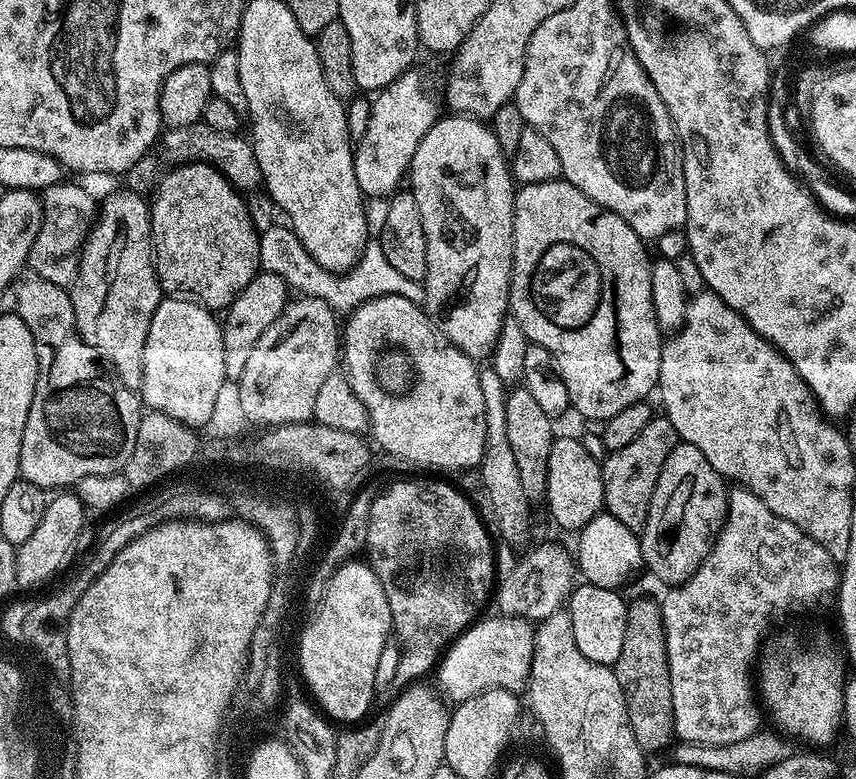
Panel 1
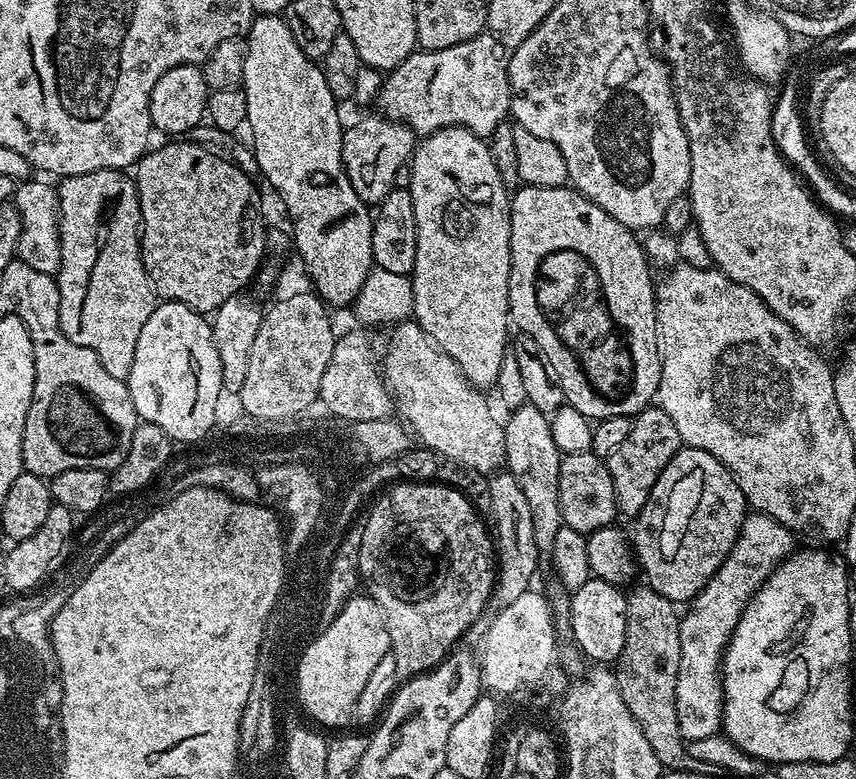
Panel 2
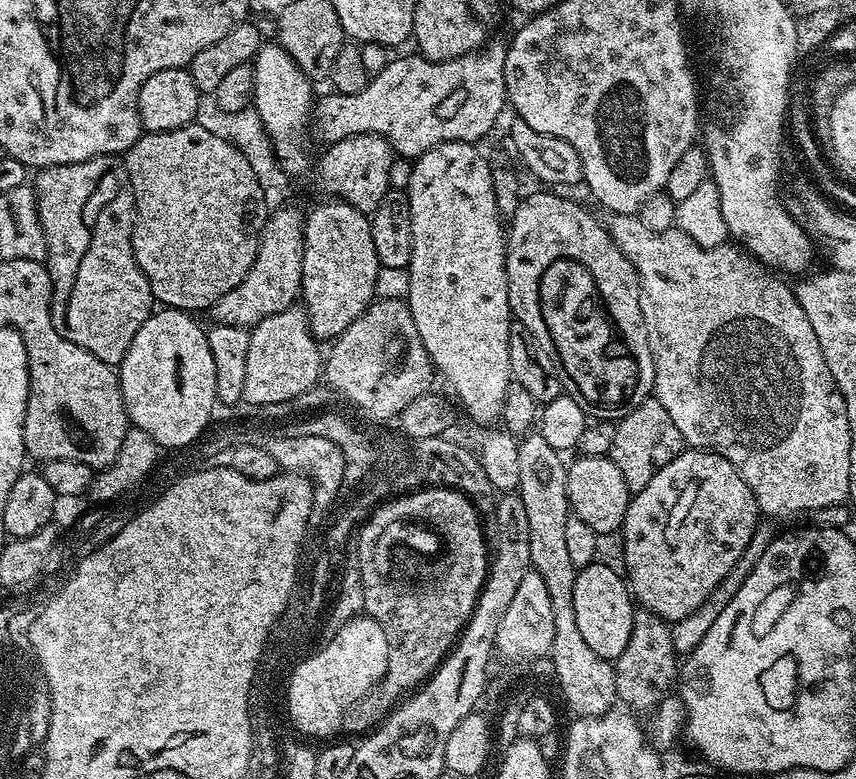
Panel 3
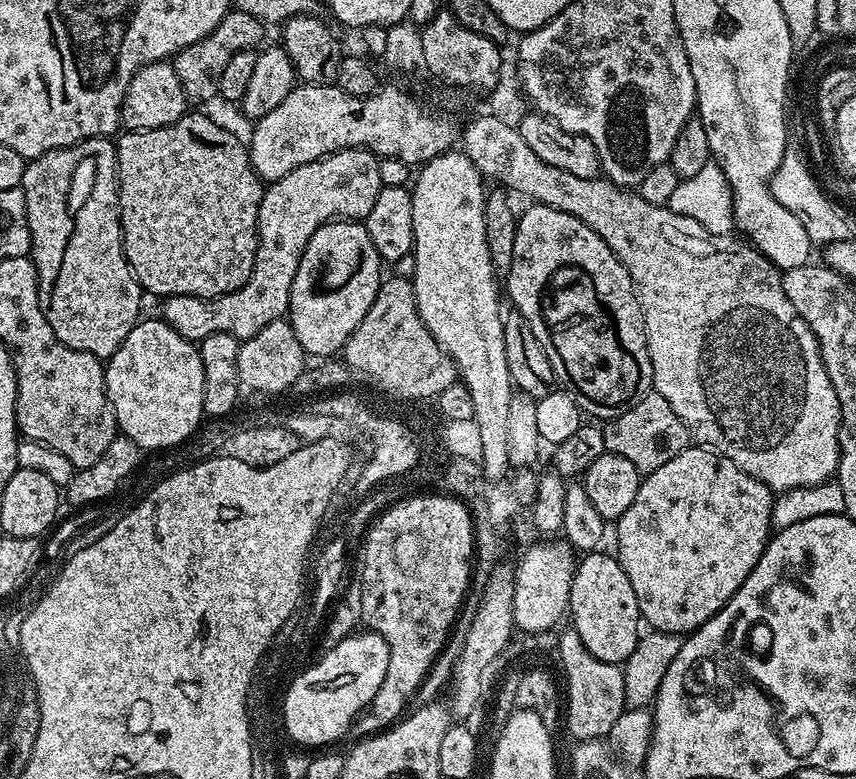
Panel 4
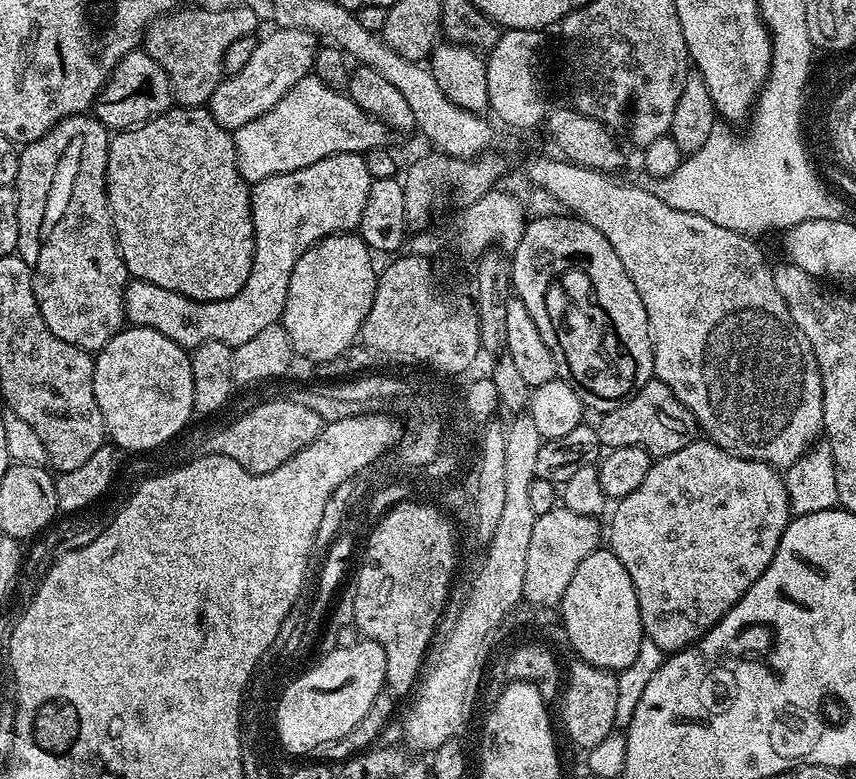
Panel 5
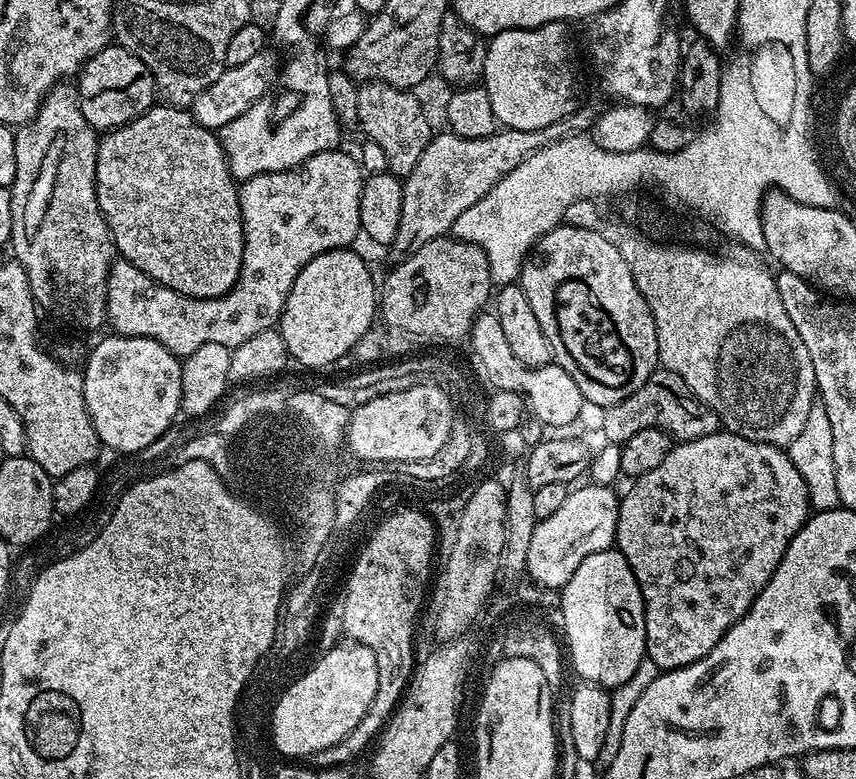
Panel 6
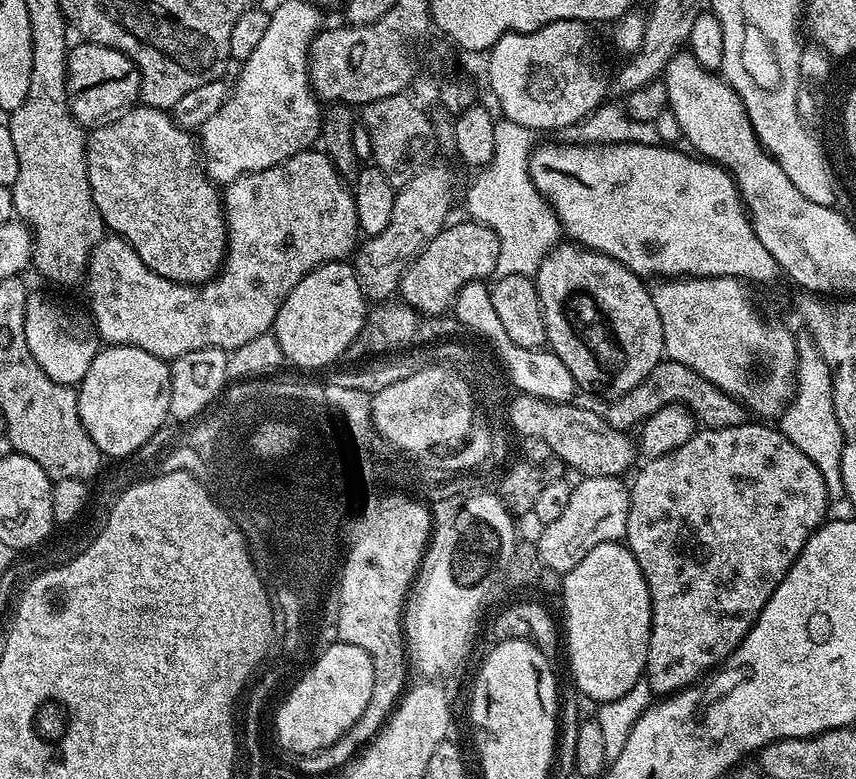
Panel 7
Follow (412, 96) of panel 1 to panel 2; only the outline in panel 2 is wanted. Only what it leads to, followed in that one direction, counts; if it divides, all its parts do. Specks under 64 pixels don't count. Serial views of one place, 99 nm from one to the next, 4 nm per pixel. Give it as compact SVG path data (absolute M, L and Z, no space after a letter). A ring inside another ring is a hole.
M383 114L368 116L356 125L345 127L342 142L342 162L354 190L365 204L378 206L396 187L394 174L398 174L398 166L409 163L418 143L418 137L411 128L388 119Z

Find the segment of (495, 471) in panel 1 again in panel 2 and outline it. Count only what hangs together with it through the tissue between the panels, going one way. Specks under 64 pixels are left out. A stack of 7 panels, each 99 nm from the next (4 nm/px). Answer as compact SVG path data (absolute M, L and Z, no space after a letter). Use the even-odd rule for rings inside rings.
M500 470L491 477L486 485L486 495L490 500L490 510L497 513L499 523L494 527L494 555L496 557L496 582L492 586L490 608L493 613L498 613L510 602L516 601L521 594L526 594L533 587L532 579L536 576L536 567L542 560L542 554L534 542L534 521L530 519L530 505L526 503L526 497L522 494L522 486L518 486L518 478L514 478L511 472Z

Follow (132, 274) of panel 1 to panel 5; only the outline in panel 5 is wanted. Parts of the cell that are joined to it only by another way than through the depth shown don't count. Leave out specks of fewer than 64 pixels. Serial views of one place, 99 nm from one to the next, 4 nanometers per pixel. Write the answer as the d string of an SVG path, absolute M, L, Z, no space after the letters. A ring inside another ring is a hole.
M95 115L68 116L42 134L42 138L20 148L18 178L14 185L18 202L16 252L32 271L38 310L42 310L50 334L93 354L125 327L124 292L130 279L128 267L120 257L120 247L116 245L116 230L108 209L106 162L109 139L109 129Z

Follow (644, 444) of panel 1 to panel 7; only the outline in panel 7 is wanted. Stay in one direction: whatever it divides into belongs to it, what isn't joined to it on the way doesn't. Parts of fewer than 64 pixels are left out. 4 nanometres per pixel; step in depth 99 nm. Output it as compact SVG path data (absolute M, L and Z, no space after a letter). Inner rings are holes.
M670 359L661 360L634 390L626 390L626 394L617 396L607 401L608 409L603 409L602 415L605 420L610 422L612 428L617 428L623 432L635 429L644 423L650 414L662 410L662 406L667 404L682 404L685 408L696 415L697 421L704 428L729 428L745 423L749 419L750 413L740 401L735 400L730 394L718 390L714 382L706 382L690 366L682 366L682 362L674 362Z

